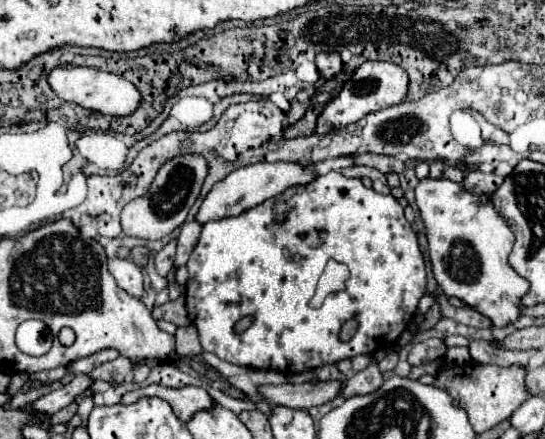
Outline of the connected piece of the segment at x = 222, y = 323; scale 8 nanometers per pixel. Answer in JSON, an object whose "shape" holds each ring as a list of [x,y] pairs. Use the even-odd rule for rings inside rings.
{"shape":[[[331,171],[323,177],[317,177],[315,189],[307,191],[297,205],[301,213],[303,209],[313,211],[313,223],[317,225],[285,225],[285,215],[295,209],[293,201],[285,201],[285,197],[293,197],[293,191],[299,191],[299,187],[287,189],[275,199],[263,203],[263,209],[271,211],[275,221],[267,211],[261,209],[261,205],[257,205],[237,217],[205,223],[199,241],[195,243],[195,249],[187,261],[187,311],[191,323],[199,331],[203,351],[215,353],[219,359],[233,365],[279,371],[283,375],[303,373],[327,363],[337,363],[341,359],[351,359],[355,355],[375,353],[377,349],[391,347],[409,327],[419,299],[427,289],[425,261],[419,251],[417,235],[411,231],[411,225],[403,215],[403,207],[393,195],[375,193],[373,189],[367,189],[361,179],[343,177],[341,173]],[[329,257],[345,263],[351,271],[351,277],[347,279],[343,291],[333,293],[323,301],[321,309],[311,309],[307,303]],[[247,315],[255,317],[253,325],[241,335],[235,333],[235,323]],[[351,317],[357,317],[359,329],[347,343],[343,343],[339,339],[339,331],[341,325]]]}

